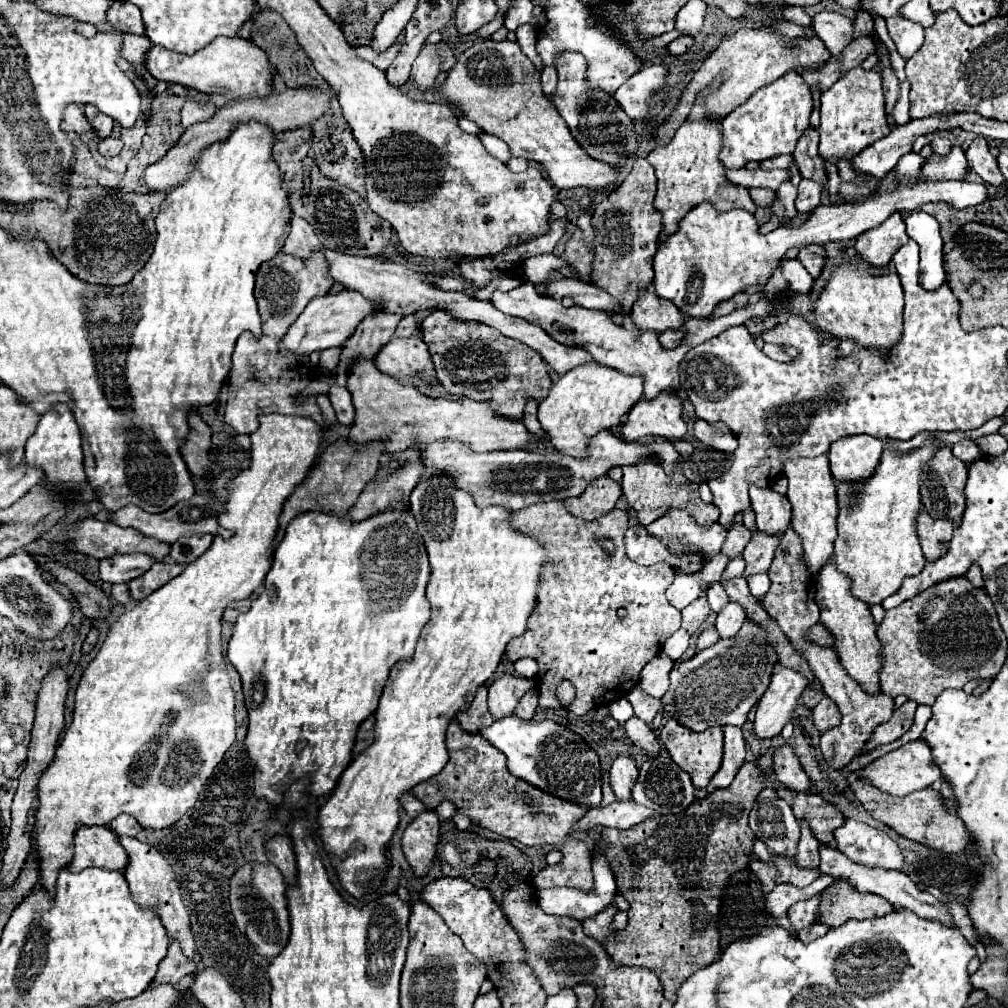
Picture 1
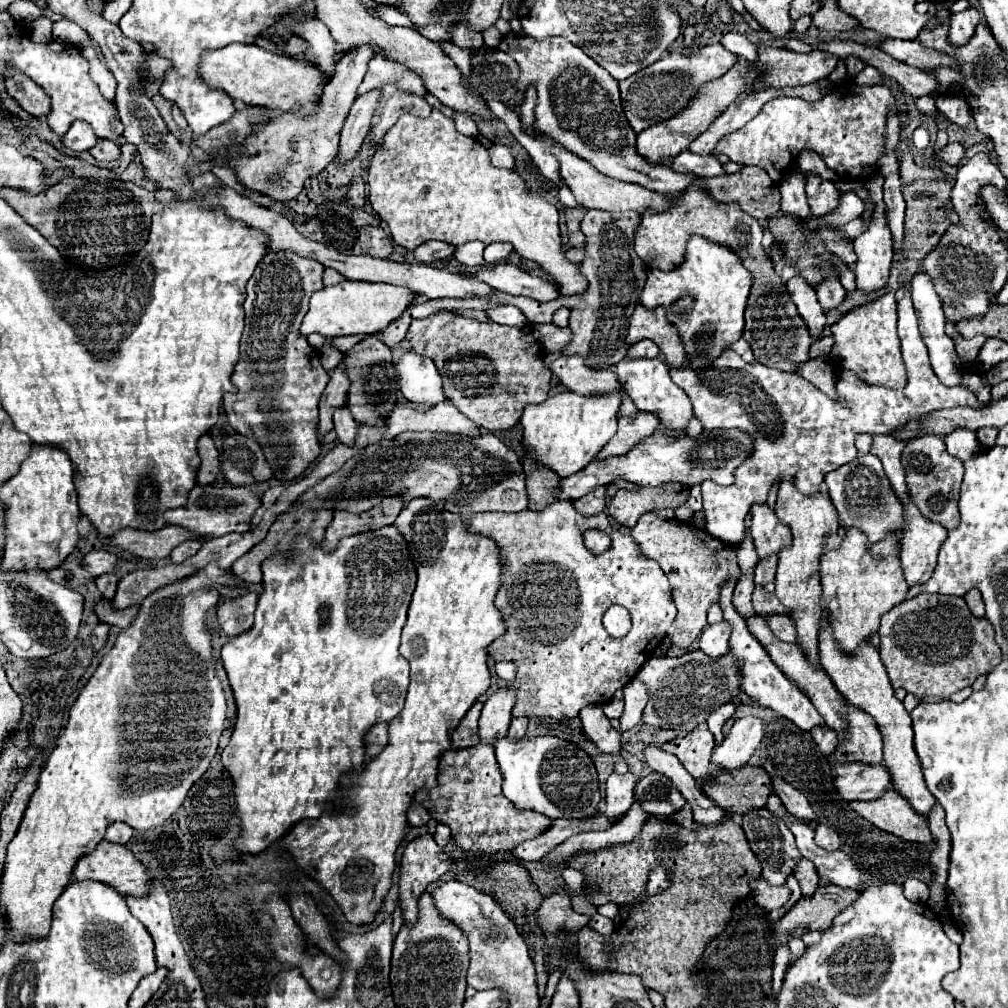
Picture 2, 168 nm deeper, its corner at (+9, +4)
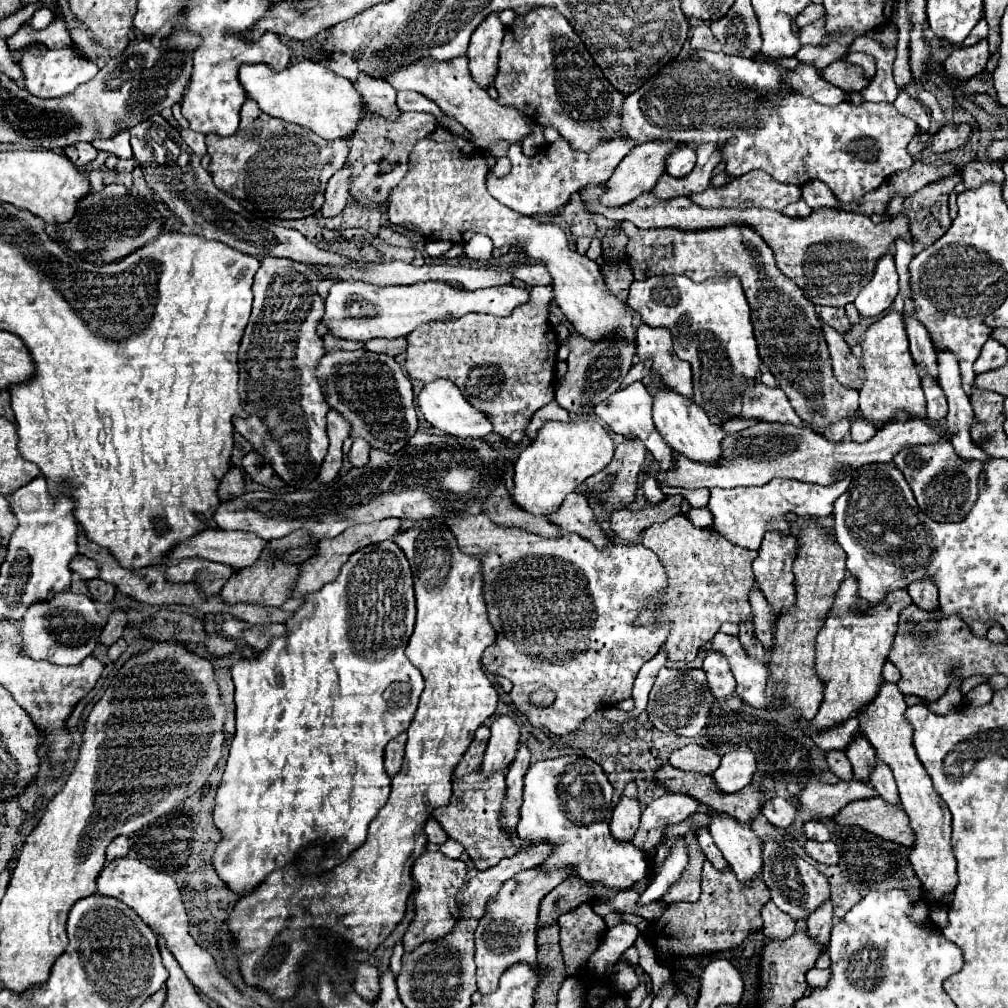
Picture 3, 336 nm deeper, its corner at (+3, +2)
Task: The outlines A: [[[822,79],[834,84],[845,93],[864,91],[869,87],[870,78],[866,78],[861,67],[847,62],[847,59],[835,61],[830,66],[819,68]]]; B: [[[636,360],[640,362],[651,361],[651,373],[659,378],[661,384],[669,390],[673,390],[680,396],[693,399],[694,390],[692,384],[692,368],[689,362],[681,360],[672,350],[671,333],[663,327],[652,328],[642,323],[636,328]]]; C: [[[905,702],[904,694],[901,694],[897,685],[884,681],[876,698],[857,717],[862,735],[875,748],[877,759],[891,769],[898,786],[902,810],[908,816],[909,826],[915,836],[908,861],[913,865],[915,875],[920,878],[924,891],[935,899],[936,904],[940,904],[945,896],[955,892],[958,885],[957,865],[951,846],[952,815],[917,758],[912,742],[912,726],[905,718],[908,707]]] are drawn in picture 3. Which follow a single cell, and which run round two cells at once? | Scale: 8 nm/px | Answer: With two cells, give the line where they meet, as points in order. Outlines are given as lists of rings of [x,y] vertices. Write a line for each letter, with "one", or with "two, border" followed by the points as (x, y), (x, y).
A: one
B: one
C: one

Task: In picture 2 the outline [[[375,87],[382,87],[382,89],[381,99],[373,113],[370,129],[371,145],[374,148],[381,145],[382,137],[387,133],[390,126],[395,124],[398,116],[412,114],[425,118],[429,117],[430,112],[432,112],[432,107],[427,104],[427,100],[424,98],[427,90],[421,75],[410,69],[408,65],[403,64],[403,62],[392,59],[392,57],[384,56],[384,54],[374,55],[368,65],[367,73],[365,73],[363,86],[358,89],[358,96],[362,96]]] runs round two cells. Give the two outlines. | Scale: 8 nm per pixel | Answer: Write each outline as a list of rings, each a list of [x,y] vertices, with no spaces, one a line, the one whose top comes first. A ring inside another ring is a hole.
[[[375,54],[370,60],[367,73],[365,73],[363,86],[358,89],[358,96],[362,96],[372,88],[383,87],[390,83],[396,83],[405,92],[423,97],[427,93],[420,74],[392,57]]]
[[[396,83],[383,85],[381,99],[371,122],[371,145],[374,148],[381,145],[382,137],[395,124],[398,116],[412,114],[425,118],[429,117],[430,112],[432,107],[423,96],[405,92]]]

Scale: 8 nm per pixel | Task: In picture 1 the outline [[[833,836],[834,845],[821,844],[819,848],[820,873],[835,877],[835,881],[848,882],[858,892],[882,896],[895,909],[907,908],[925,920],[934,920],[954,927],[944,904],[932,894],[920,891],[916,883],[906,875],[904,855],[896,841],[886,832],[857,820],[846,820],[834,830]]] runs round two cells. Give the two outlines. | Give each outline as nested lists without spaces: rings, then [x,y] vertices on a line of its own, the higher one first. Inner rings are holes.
[[[846,820],[833,832],[834,846],[856,864],[903,871],[904,855],[883,830],[857,820]]]
[[[821,844],[819,848],[820,873],[835,877],[835,881],[845,881],[853,886],[854,890],[865,894],[877,894],[885,898],[895,909],[907,908],[914,914],[921,916],[925,920],[934,920],[954,927],[950,914],[946,911],[944,904],[936,900],[932,894],[920,891],[912,879],[906,875],[905,871],[894,871],[882,867],[864,866],[856,864],[850,860],[843,852],[837,850],[834,845]]]

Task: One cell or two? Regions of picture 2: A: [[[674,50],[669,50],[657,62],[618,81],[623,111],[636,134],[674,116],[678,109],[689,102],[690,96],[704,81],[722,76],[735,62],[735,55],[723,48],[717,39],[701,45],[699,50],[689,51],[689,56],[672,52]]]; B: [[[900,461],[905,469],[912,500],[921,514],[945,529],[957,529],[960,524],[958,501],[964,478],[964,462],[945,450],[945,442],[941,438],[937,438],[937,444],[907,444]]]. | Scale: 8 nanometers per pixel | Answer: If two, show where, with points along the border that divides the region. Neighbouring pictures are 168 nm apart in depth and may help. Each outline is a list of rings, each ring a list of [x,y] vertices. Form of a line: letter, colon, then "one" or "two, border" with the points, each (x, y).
A: one
B: one

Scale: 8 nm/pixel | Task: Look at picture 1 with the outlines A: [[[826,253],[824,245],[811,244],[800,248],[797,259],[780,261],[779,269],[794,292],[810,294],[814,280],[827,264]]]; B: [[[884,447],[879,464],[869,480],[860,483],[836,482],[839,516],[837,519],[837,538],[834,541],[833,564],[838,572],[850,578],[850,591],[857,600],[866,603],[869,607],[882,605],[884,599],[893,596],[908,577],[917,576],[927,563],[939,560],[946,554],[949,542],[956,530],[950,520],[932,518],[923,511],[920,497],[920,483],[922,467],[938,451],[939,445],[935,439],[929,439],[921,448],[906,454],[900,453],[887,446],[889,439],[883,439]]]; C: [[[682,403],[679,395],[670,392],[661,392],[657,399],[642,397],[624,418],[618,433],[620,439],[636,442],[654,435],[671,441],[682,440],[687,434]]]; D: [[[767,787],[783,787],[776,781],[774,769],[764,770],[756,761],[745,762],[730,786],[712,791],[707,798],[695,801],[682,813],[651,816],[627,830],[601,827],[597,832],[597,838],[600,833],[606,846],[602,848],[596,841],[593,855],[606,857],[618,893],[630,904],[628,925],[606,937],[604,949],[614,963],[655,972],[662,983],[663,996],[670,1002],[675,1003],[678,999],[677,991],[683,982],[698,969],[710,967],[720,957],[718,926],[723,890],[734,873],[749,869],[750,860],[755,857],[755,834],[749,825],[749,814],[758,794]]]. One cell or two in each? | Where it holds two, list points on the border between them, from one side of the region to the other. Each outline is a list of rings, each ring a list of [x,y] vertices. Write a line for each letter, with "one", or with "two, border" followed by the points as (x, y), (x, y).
A: two, border (796, 259), (807, 269), (814, 279)
B: two, border (921, 509), (914, 523), (915, 532), (926, 563)
C: one
D: one

